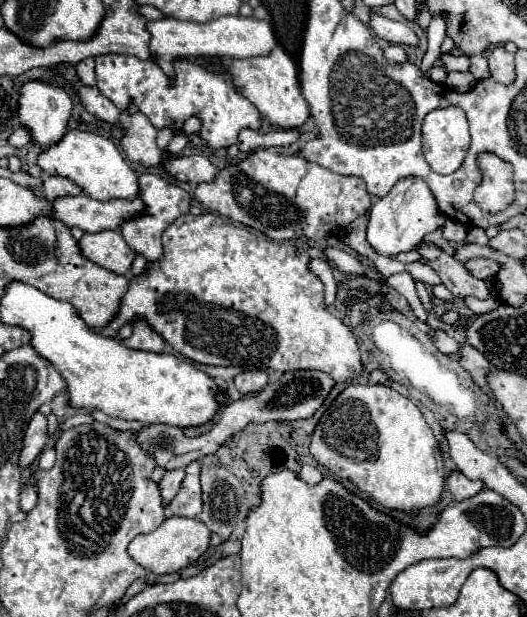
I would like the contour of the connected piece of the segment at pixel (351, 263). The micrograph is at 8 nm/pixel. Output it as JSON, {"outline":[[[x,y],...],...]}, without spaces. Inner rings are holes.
{"outline":[[[333,245],[333,247],[325,247],[323,249],[323,255],[327,259],[331,259],[343,273],[353,273],[353,275],[367,275],[371,279],[379,279],[379,273],[375,269],[365,269],[351,253],[343,251],[339,245]]]}

